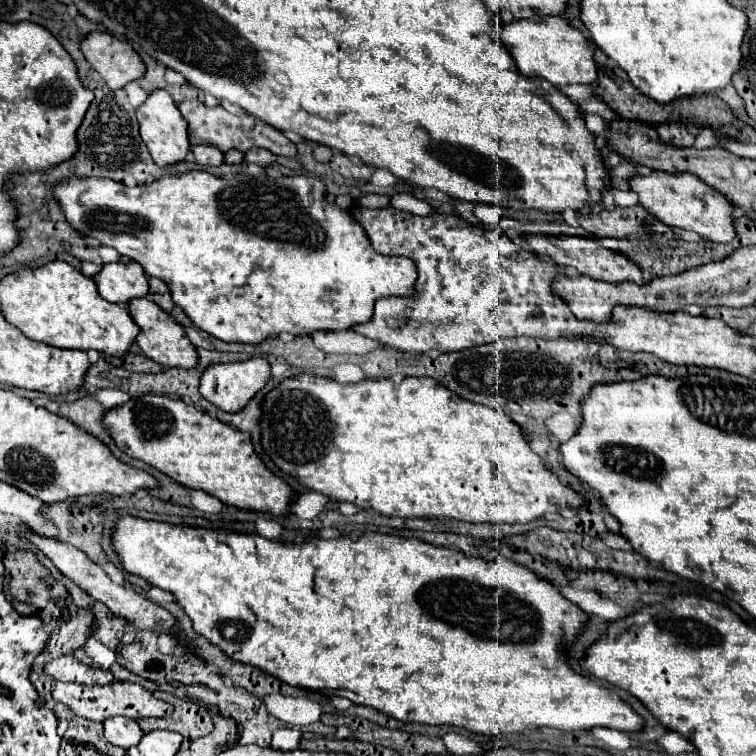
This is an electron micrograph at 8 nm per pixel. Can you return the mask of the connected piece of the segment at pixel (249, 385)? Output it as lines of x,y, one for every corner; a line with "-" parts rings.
250,358
246,362
210,364
210,368
206,368
206,372
202,372
200,376
200,394
224,412
238,412
268,382
268,378
270,364
264,358

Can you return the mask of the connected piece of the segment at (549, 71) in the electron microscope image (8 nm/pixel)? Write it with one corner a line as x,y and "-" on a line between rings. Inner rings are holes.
534,16
530,20
504,22
498,28
498,38
508,48
524,76
544,78
554,86
592,84
592,80
596,80
596,64
590,42
562,16

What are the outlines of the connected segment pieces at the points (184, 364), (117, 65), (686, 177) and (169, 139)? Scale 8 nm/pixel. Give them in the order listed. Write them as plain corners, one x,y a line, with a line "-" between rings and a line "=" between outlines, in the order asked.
150,298
130,300
128,312
134,318
134,322
140,326
140,334
136,336
136,346
142,350
142,354
146,358
150,358
162,366
176,366
176,368
192,368
196,364
198,356
196,356
192,342
186,336
184,328
180,324
176,324
168,312
164,312
154,302
150,302
=
90,32
82,38
80,52
112,90
124,88
144,74
144,62
134,48
106,32
=
650,172
636,174
628,180
630,190
638,194
640,204
656,216
666,226
678,226
696,232
700,238
710,242
730,242
734,238
732,228
732,204
714,188
706,186
692,174
670,174
670,172
=
154,90
148,94
146,102
136,110
136,118
140,124
140,136
146,144
146,148
150,148
150,156
158,166
166,166
166,164
174,164
186,158
186,154
190,152
190,142
188,142
188,124
182,118
176,102
172,100
172,96
166,90

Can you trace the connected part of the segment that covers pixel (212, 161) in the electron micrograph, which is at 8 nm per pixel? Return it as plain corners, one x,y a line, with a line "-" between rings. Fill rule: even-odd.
192,146
192,154
198,164
204,164
204,166
220,166
222,164
222,152
214,146

